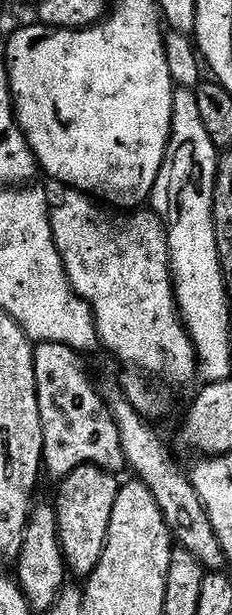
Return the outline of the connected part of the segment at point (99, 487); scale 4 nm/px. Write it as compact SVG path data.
M85 465L60 481L57 488L57 537L61 540L61 553L66 569L82 578L92 576L101 555L105 553L105 539L109 533L111 510L119 491L116 484L98 465Z

